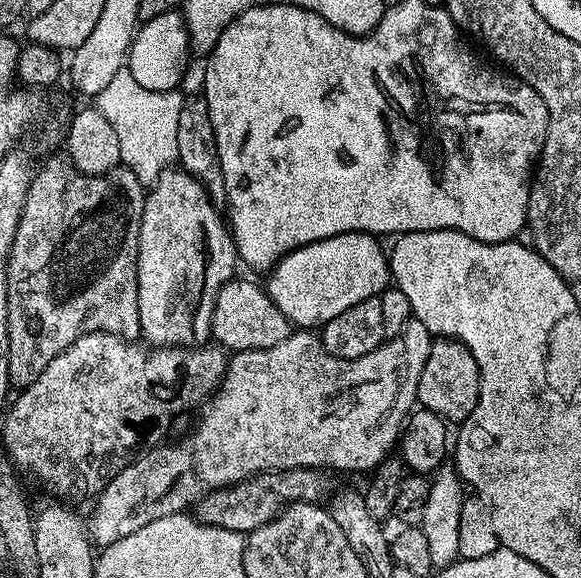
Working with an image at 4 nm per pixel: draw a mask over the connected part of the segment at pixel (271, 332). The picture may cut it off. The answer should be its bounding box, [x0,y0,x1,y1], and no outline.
[212,278,291,353]

